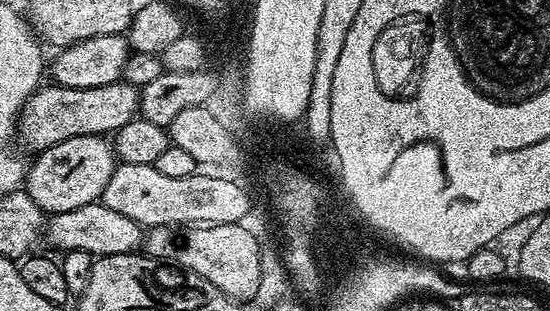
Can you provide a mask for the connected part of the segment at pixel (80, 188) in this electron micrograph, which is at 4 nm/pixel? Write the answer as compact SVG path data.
M106 136L64 138L64 142L56 142L56 146L37 153L33 160L26 169L24 191L46 214L76 210L76 206L101 201L104 186L108 186L108 178L112 178L116 167L114 145Z

